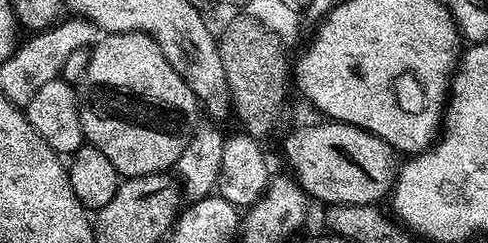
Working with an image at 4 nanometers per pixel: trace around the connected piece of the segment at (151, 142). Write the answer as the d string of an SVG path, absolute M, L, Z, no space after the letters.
M143 32L102 34L92 44L87 73L75 90L85 143L99 149L115 165L118 176L127 179L176 168L199 122L196 96L163 57L159 45Z

